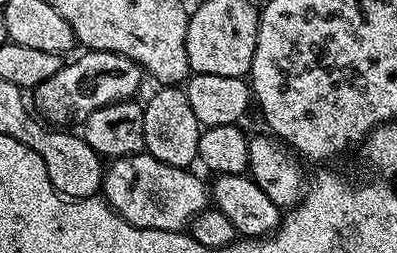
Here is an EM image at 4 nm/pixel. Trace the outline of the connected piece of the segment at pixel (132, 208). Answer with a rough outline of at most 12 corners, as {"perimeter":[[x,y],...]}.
{"perimeter":[[145,153],[100,191],[132,225],[185,232],[212,203],[185,167]]}

